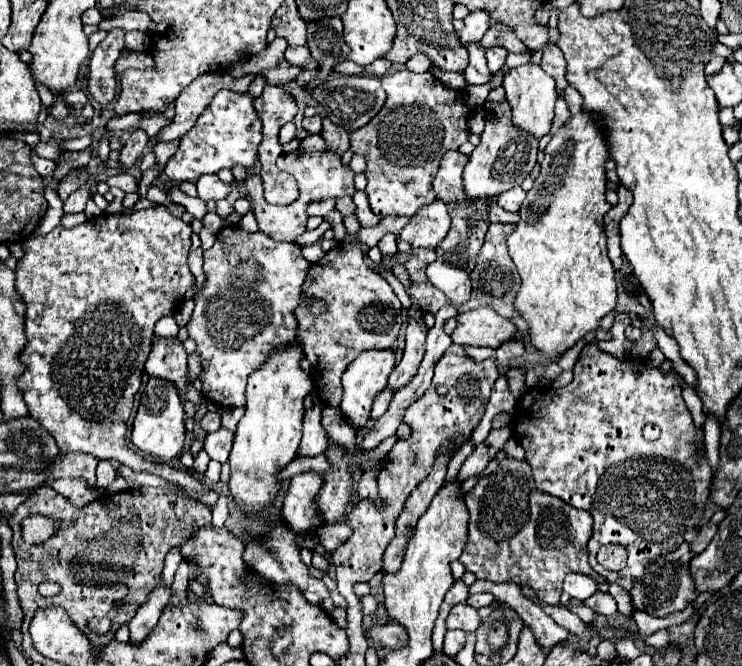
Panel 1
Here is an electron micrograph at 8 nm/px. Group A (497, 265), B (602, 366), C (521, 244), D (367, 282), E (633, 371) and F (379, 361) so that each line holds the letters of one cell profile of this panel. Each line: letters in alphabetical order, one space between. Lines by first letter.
A
B E
C
D
F

